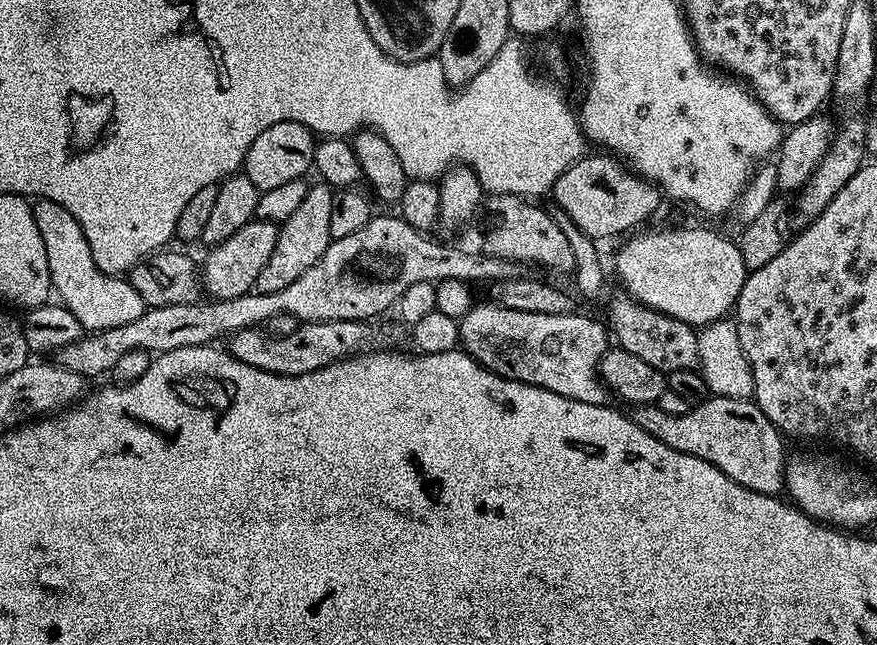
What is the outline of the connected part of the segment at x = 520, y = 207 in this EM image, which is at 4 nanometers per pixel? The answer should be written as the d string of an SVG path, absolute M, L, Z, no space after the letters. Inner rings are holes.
M493 195L486 204L488 220L492 223L492 229L488 232L486 251L498 258L519 260L529 265L545 264L556 272L571 273L576 263L574 250L570 250L570 242L566 242L566 234L558 230L558 222L554 222L551 211L543 212L536 204L539 203L529 202L518 196Z

